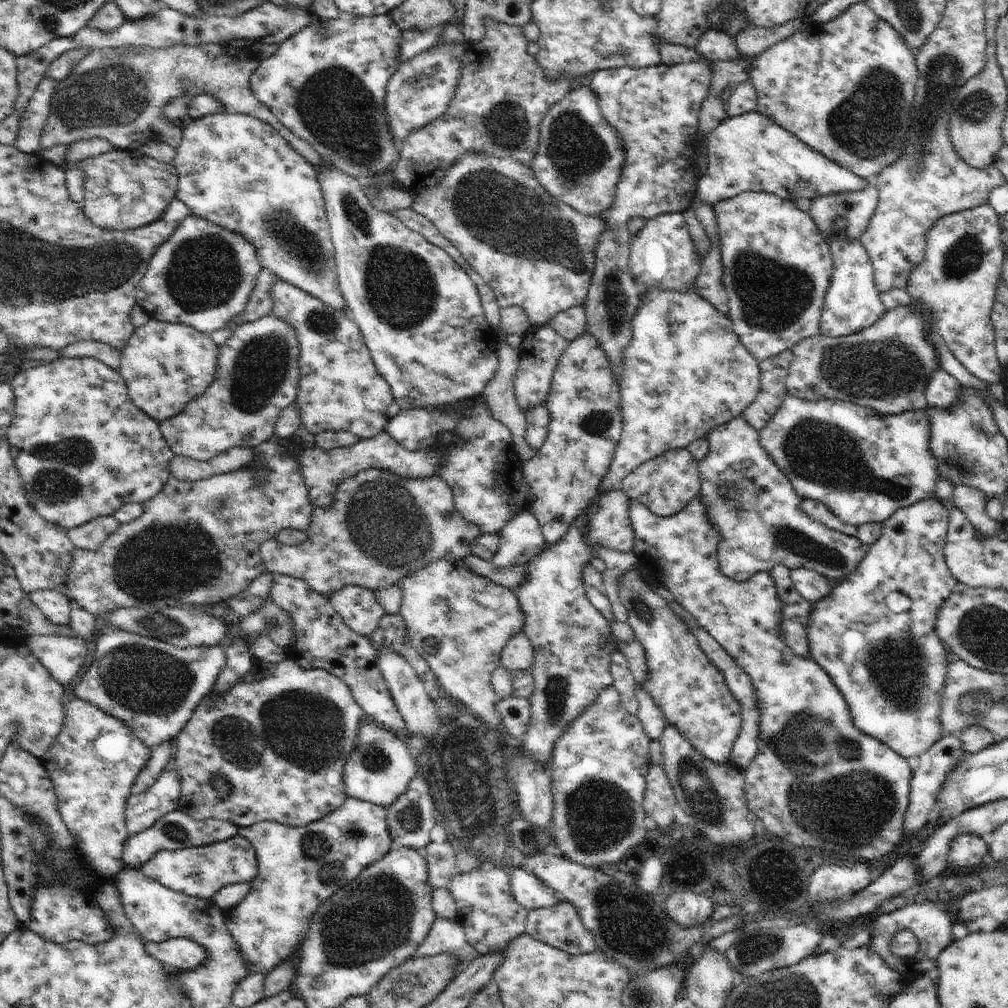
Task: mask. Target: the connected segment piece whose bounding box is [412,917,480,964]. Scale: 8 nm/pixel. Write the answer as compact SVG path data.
M437 917L412 959L433 957L444 953L456 955L459 958L459 964L470 963L480 954L473 947L471 939L459 920Z

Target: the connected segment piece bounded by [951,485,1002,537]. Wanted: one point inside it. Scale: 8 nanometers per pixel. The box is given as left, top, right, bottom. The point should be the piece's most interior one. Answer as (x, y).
(971, 501)

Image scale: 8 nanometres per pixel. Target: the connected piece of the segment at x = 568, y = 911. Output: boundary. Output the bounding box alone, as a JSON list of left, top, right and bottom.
[525,899,598,955]

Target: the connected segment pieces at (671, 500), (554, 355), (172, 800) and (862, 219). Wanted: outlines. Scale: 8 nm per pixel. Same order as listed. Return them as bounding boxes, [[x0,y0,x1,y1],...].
[[619,448,701,517],[513,324,569,414],[125,769,181,836],[807,175,878,239]]

